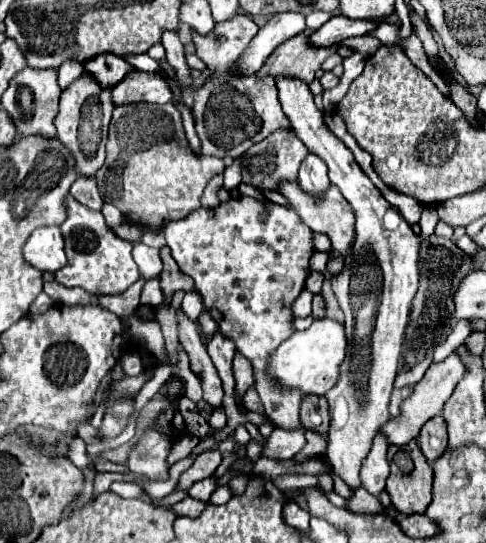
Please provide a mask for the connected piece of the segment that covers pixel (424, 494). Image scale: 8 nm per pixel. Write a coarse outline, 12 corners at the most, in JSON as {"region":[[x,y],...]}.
{"region":[[421,449],[389,453],[387,493],[403,515],[425,513],[433,469]]}

